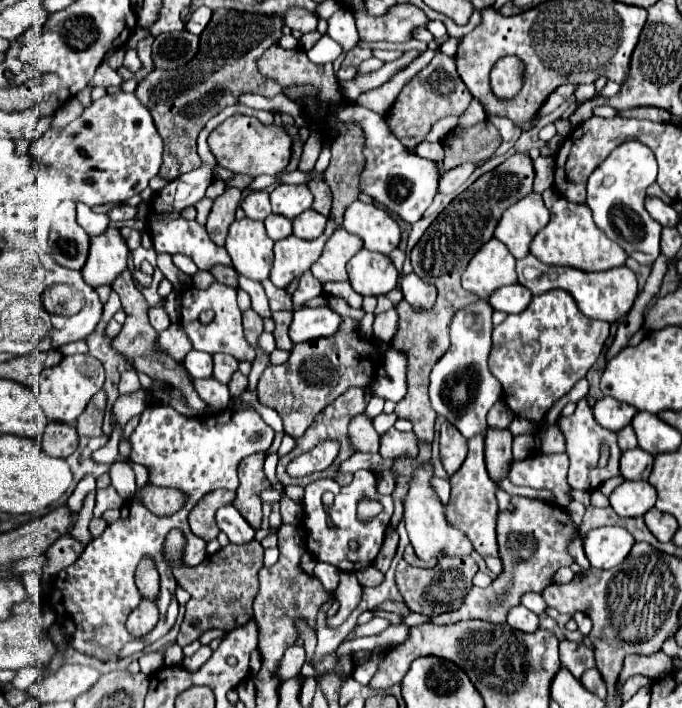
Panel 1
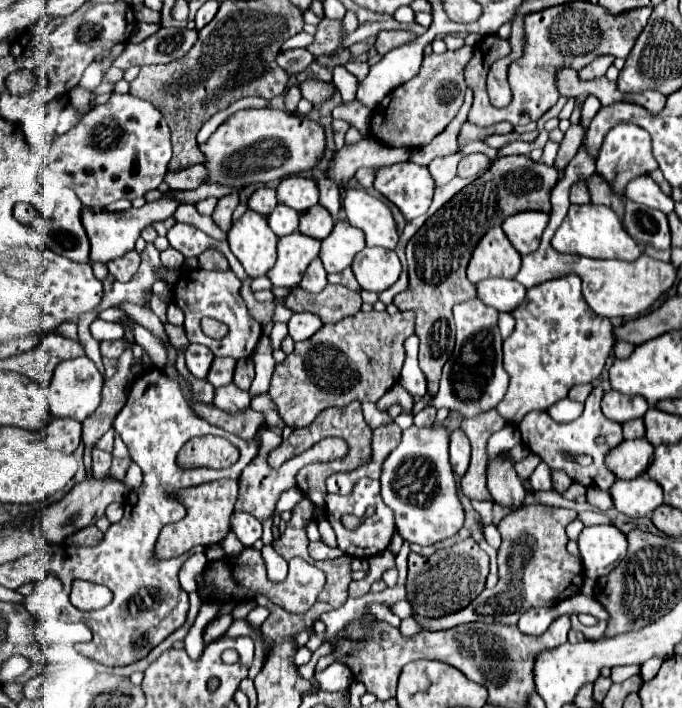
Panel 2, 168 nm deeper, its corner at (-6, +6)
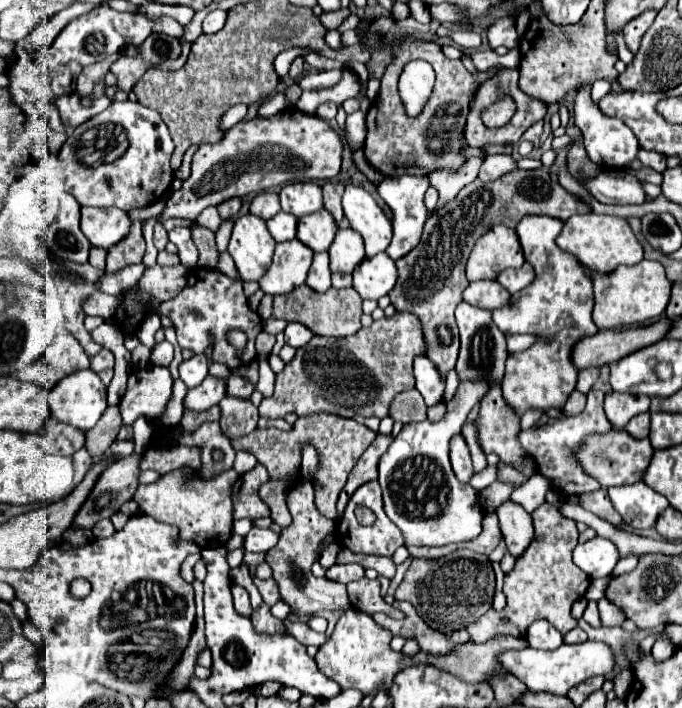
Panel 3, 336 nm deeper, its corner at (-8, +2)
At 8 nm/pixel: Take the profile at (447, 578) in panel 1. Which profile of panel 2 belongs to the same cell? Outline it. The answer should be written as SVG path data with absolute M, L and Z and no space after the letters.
M474 538L462 540L452 548L438 550L428 558L410 552L406 598L418 616L442 618L468 606L484 590L486 576L488 576L488 554L480 550Z

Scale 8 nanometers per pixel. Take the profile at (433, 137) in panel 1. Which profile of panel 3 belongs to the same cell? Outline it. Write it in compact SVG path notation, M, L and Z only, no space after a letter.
M300 240L276 244L274 262L268 268L268 272L258 280L260 288L266 294L278 296L278 294L288 294L294 288L302 286L310 270L312 256L314 252Z

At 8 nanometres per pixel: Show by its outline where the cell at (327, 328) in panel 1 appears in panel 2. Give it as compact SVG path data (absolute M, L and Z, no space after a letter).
M296 312L296 314L292 314L292 318L288 322L288 334L294 342L308 340L320 328L322 328L320 318L316 314L310 314L310 312Z

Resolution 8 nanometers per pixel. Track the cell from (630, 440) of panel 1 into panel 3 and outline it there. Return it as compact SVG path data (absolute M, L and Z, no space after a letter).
M644 412L644 414L638 414L632 418L630 424L626 424L626 432L632 436L632 438L648 438L648 428L650 428L650 414Z

